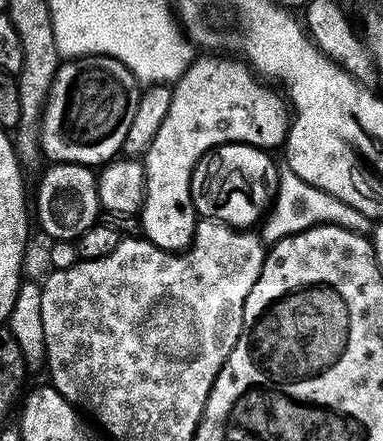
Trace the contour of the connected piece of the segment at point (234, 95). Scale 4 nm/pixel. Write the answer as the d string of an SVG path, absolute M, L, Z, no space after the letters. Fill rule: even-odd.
M206 53L203 56L203 59L202 56L195 58L188 70L173 84L173 95L167 116L161 122L141 160L146 171L146 190L143 193L140 210L141 234L149 243L155 243L165 251L181 253L194 241L194 230L200 216L194 210L190 182L196 165L208 151L222 146L223 143L251 143L253 147L263 149L281 148L290 131L292 111L287 100L281 94L278 96L273 91L275 88L263 82L241 58L223 57L218 53Z

